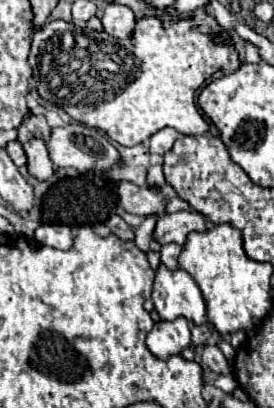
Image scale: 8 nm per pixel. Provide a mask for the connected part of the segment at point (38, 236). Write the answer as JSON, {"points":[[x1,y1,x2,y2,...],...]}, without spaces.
{"points":[[40,225,34,231,34,239,40,245,48,245,48,247,56,247,56,249,72,247,72,231,66,225]]}

